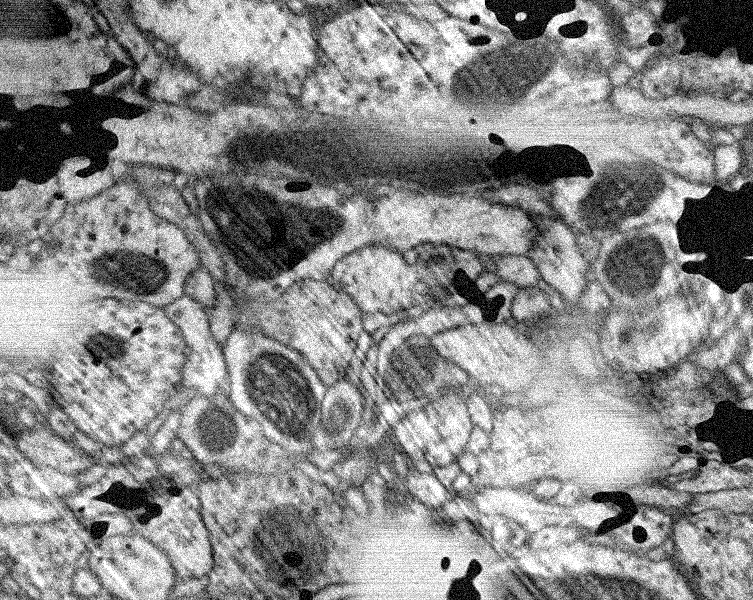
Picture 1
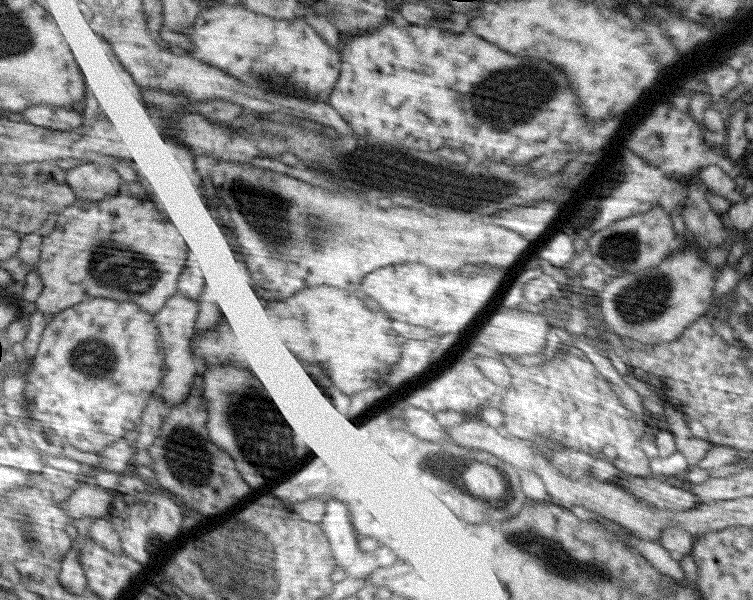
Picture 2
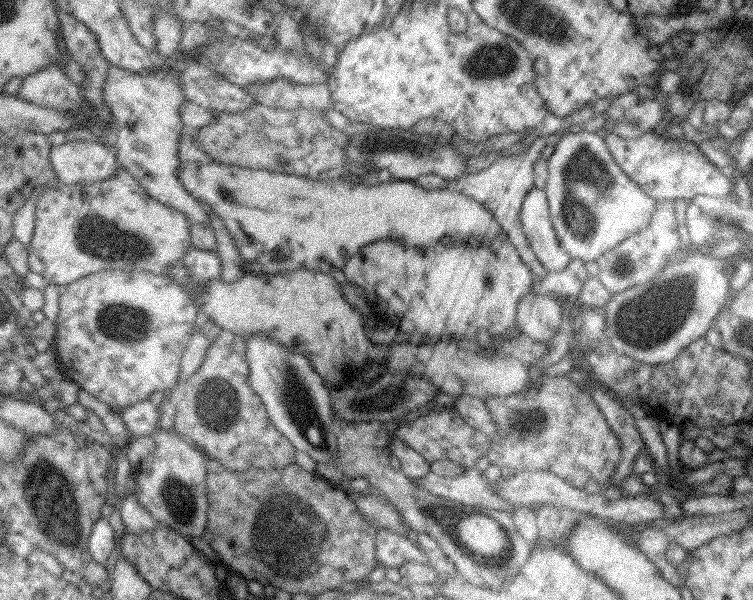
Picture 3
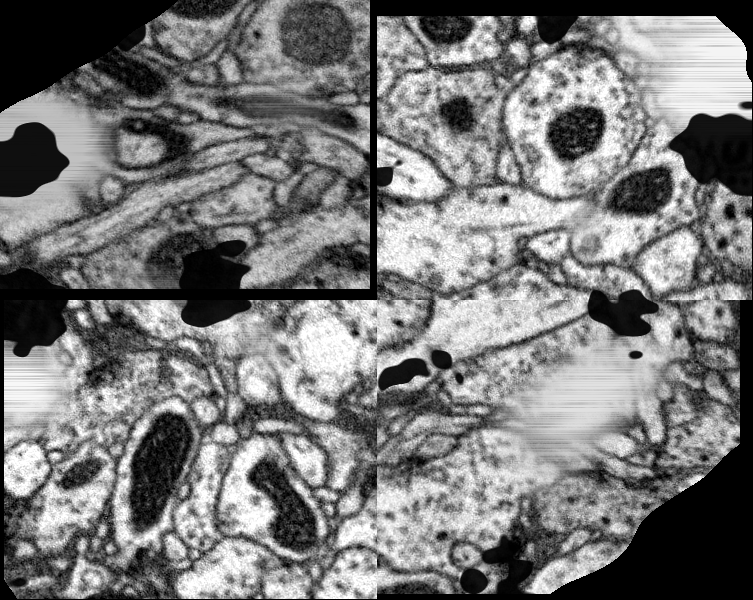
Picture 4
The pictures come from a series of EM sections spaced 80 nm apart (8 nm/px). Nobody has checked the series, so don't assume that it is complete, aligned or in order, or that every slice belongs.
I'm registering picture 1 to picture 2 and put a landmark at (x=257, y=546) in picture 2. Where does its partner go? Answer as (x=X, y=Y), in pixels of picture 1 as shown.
(x=307, y=528)

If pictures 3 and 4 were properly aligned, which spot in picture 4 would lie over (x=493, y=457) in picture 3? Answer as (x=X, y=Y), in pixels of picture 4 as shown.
(x=177, y=217)

